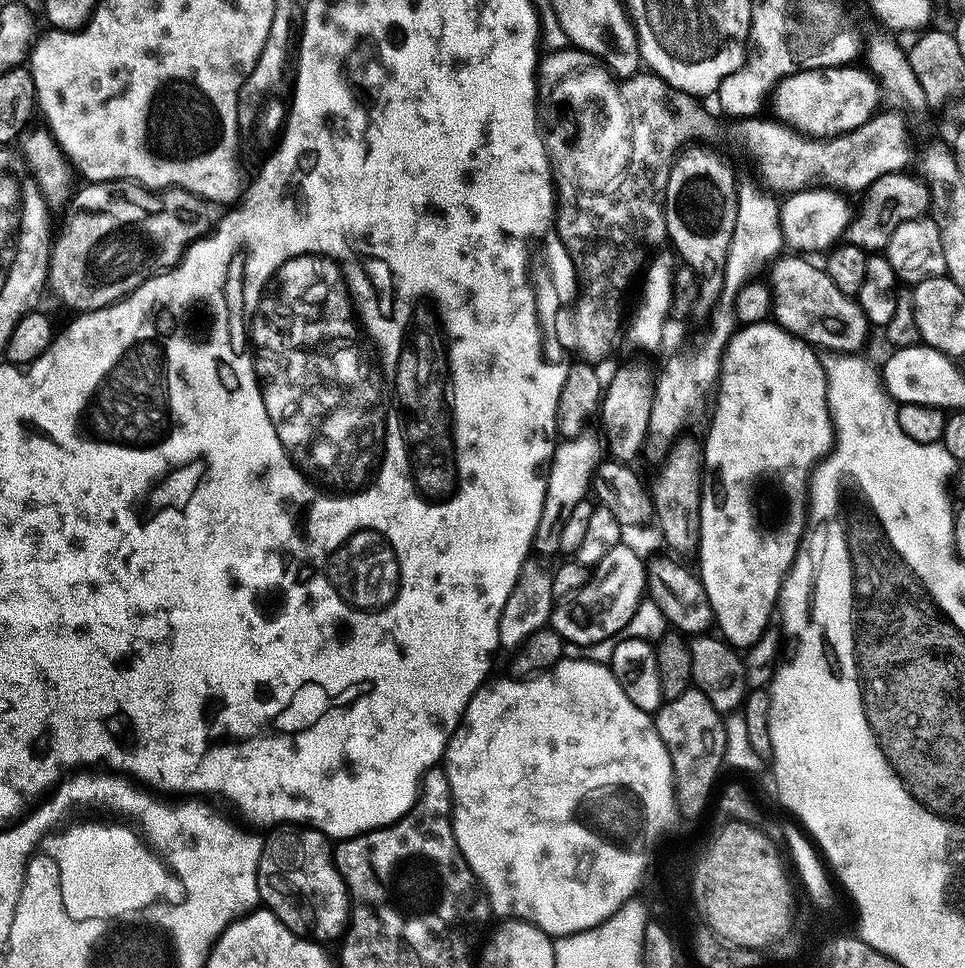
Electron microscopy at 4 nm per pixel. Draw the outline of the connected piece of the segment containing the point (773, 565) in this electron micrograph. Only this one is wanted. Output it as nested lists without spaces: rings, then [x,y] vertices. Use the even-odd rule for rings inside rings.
[[[775,322],[763,324],[746,324],[737,327],[735,334],[724,351],[720,363],[720,379],[718,391],[714,396],[716,409],[712,412],[712,425],[708,428],[708,437],[702,448],[702,464],[706,469],[706,479],[700,493],[700,523],[698,525],[698,553],[700,552],[700,568],[698,575],[700,585],[706,590],[706,598],[710,598],[712,618],[719,635],[727,640],[737,650],[747,650],[762,638],[764,631],[770,627],[771,618],[778,608],[780,588],[792,569],[796,552],[800,548],[800,539],[808,526],[808,510],[810,507],[810,477],[814,469],[834,448],[834,429],[832,416],[828,413],[828,383],[824,377],[824,366],[817,349],[792,336],[788,331]]]

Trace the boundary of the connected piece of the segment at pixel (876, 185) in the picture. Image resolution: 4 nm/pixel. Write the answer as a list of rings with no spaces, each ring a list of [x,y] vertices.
[[[907,171],[882,174],[882,178],[878,178],[866,189],[868,198],[848,225],[847,243],[863,248],[869,254],[879,253],[887,249],[890,234],[894,234],[894,230],[902,226],[902,222],[919,220],[929,215],[932,194],[927,183],[919,175],[908,175]]]

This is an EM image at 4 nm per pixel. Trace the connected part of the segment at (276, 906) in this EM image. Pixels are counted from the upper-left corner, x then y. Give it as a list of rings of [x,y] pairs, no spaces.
[[[284,826],[269,832],[272,833],[266,836],[264,849],[258,858],[256,881],[260,904],[267,911],[273,912],[294,935],[303,936],[305,940],[325,942],[324,940],[335,941],[343,937],[350,919],[350,897],[348,888],[345,887],[344,880],[341,879],[340,872],[332,861],[333,849],[330,847],[329,837],[310,827],[297,830],[292,826]]]

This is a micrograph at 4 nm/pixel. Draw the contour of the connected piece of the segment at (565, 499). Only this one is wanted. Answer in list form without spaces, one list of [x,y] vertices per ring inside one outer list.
[[[577,438],[560,440],[552,452],[552,458],[546,468],[546,494],[542,502],[542,518],[538,518],[538,526],[534,530],[532,552],[540,556],[557,555],[560,552],[562,526],[566,526],[566,518],[589,495],[588,487],[597,475],[602,463],[602,444],[599,439]]]

